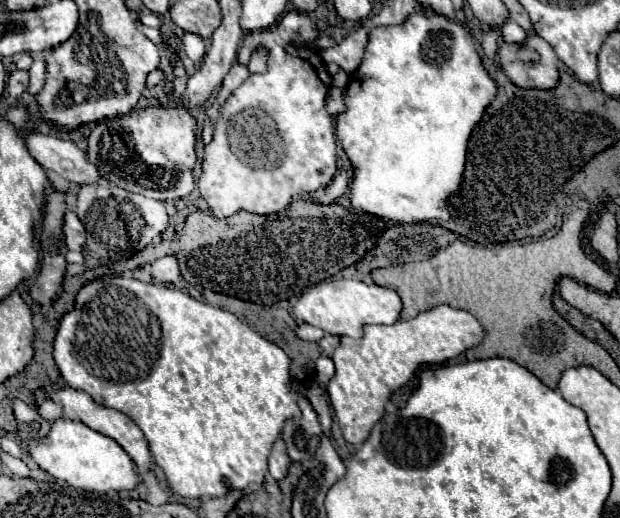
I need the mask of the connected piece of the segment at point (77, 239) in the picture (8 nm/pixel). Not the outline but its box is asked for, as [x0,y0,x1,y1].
[64,209,86,251]

